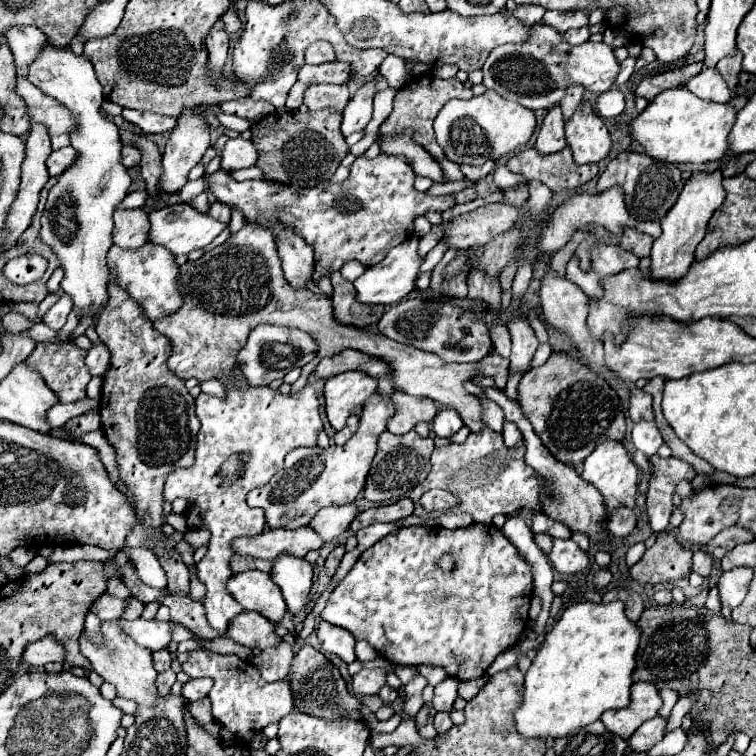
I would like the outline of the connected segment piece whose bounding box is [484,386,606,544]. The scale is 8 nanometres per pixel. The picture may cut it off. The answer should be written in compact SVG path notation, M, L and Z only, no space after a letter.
M496 386L484 388L484 396L486 396L490 402L496 402L496 404L504 410L506 420L512 422L512 424L516 424L518 430L522 432L522 436L524 436L524 446L526 446L526 456L524 456L524 460L526 460L526 464L528 464L530 468L534 468L534 472L546 482L544 488L542 488L542 512L544 512L546 516L552 516L552 518L558 520L558 522L564 522L570 530L578 530L578 532L588 534L592 542L602 544L604 538L606 538L604 528L602 528L602 524L604 524L602 496L600 496L594 488L590 488L590 484L582 482L580 476L574 472L574 468L570 468L570 466L566 466L566 464L554 460L554 456L550 456L550 452L546 452L546 448L544 448L542 442L538 440L536 432L532 430L532 424L528 422L528 418L526 418L524 414L522 414L522 422L520 422L520 412L522 412L522 408L520 408L520 404L518 404L516 400L510 400L510 398L508 398L500 388L496 388Z

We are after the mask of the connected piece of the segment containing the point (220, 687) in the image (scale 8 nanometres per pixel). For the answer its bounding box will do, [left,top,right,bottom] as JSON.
[182,650,294,746]

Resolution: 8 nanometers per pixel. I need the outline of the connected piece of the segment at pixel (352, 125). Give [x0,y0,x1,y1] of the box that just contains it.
[342,80,376,136]

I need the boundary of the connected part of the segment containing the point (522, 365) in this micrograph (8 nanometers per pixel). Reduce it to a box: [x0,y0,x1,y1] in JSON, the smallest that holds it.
[508,318,538,374]

